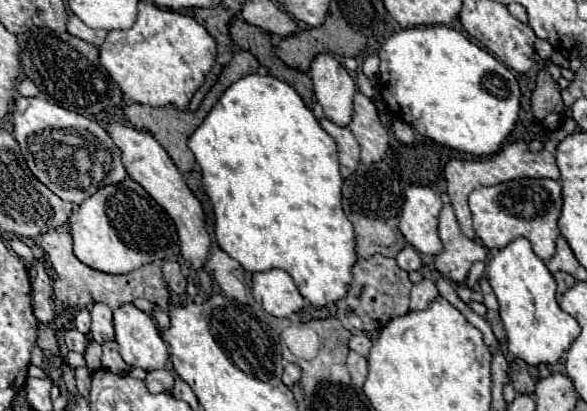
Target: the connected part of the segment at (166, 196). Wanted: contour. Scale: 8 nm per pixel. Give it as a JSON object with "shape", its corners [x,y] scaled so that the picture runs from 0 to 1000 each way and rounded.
{"shape":[[[186,297],[179,307],[179,316],[189,326],[189,341],[196,345],[196,355],[203,355],[216,423],[230,443],[237,443],[257,472],[257,482],[264,482],[264,491],[271,491],[271,501],[278,501],[284,511],[284,521],[295,530],[295,540],[302,550],[302,569],[305,569],[308,623],[315,633],[322,633],[329,647],[322,676],[336,681],[349,710],[359,710],[359,701],[363,701],[359,676],[342,657],[342,647],[356,618],[356,599],[359,599],[356,569],[349,564],[349,550],[346,550],[342,491],[325,472],[322,453],[315,448],[312,428],[298,409],[288,375],[278,365],[278,355],[254,321],[244,321],[244,316],[233,316],[227,307],[203,302],[203,297]]]}

